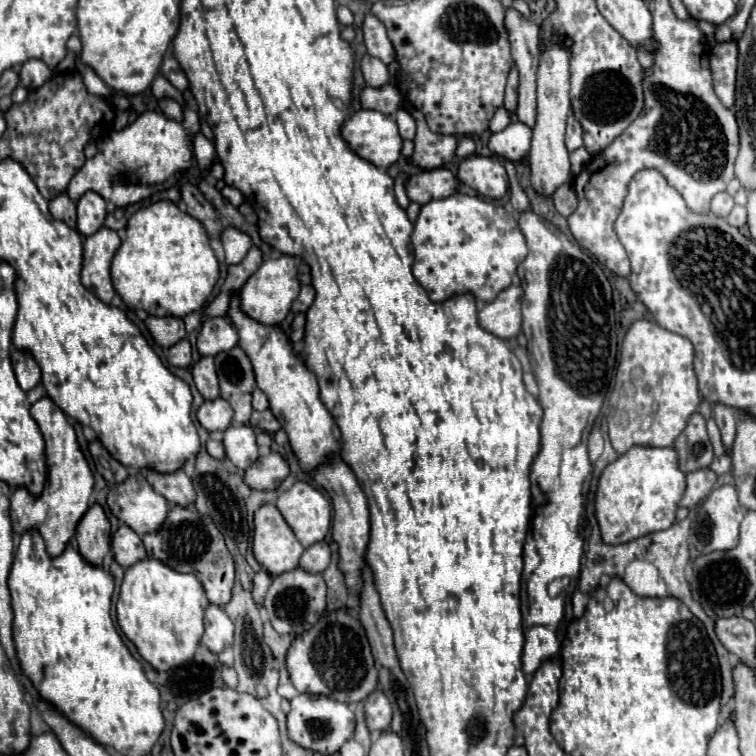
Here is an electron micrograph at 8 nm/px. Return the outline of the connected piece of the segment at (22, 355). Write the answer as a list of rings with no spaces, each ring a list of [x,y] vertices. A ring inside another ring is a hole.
[[[12,347],[12,365],[16,371],[16,379],[24,391],[30,391],[40,383],[40,367],[28,351]]]

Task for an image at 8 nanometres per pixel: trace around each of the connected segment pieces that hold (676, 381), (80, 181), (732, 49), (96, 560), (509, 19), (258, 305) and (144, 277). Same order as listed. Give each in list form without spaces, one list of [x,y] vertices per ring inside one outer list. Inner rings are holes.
[[[634,321],[624,337],[620,365],[616,371],[616,387],[610,395],[608,429],[612,447],[626,453],[634,445],[672,447],[674,439],[684,431],[690,415],[698,409],[702,397],[694,375],[692,343],[654,321]],[[650,383],[660,383],[652,387]]]
[[[182,105],[182,109],[182,123],[168,119],[162,113],[146,111],[126,129],[106,135],[106,143],[104,137],[98,139],[96,143],[102,143],[98,147],[98,153],[88,159],[72,177],[66,191],[68,197],[76,201],[86,191],[96,191],[106,201],[112,201],[118,207],[126,207],[176,185],[180,179],[180,171],[192,165],[192,135],[200,129],[198,113],[186,105]]]
[[[734,41],[718,43],[712,49],[710,65],[714,75],[714,91],[724,103],[724,107],[734,107],[734,93],[736,93],[736,59],[738,59],[738,45]]]
[[[98,503],[90,505],[88,511],[84,513],[84,517],[80,519],[80,523],[76,525],[76,545],[78,545],[80,553],[84,555],[84,559],[94,565],[102,565],[104,555],[110,551],[110,521]]]
[[[508,7],[504,17],[504,27],[508,31],[510,51],[514,65],[520,75],[518,87],[518,119],[528,127],[536,123],[536,71],[540,65],[538,51],[538,25],[522,17],[516,9]]]
[[[280,255],[276,259],[266,259],[260,265],[260,269],[240,289],[242,311],[264,325],[278,325],[288,315],[292,301],[296,299],[298,293],[300,293],[300,281],[298,281],[296,257],[294,255]]]
[[[158,201],[148,207],[138,209],[126,225],[126,239],[118,247],[112,259],[112,283],[122,301],[132,309],[144,309],[148,315],[174,315],[184,317],[192,311],[200,311],[216,285],[220,267],[204,225],[192,219],[188,213],[180,211],[172,201]]]

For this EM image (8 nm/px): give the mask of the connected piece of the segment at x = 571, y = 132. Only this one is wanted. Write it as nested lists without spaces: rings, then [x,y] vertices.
[[[570,115],[570,117],[568,117],[566,147],[568,147],[568,151],[570,151],[570,153],[582,147],[582,127],[580,127],[580,123],[574,119],[574,115]]]

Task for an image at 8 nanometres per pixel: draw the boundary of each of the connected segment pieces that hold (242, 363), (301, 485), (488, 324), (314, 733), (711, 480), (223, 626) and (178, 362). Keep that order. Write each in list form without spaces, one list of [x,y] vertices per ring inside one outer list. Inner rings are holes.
[[[234,347],[226,353],[218,353],[214,359],[220,379],[220,397],[232,405],[236,423],[248,423],[252,413],[252,389],[256,387],[248,355],[240,347]]]
[[[296,481],[288,491],[280,493],[276,507],[304,547],[322,541],[330,531],[331,503],[306,481]]]
[[[510,285],[492,303],[484,305],[484,309],[478,313],[478,323],[480,327],[484,327],[484,331],[500,339],[516,337],[522,325],[520,307],[522,307],[522,287]]]
[[[308,693],[298,695],[290,703],[292,703],[292,709],[286,717],[288,719],[286,723],[288,723],[288,737],[296,745],[310,751],[318,751],[322,755],[334,755],[338,753],[342,743],[346,743],[352,737],[356,719],[346,703],[340,703],[326,695],[308,695]]]
[[[700,469],[700,471],[692,471],[686,475],[686,493],[680,501],[680,507],[694,507],[698,505],[704,497],[710,495],[710,491],[716,485],[718,475],[712,469]]]
[[[208,605],[204,609],[204,625],[206,625],[206,631],[202,635],[202,643],[212,653],[220,653],[232,645],[234,623],[228,619],[228,615],[224,613],[222,607]]]
[[[182,339],[168,349],[168,363],[174,367],[188,367],[192,363],[192,347],[188,339]]]

